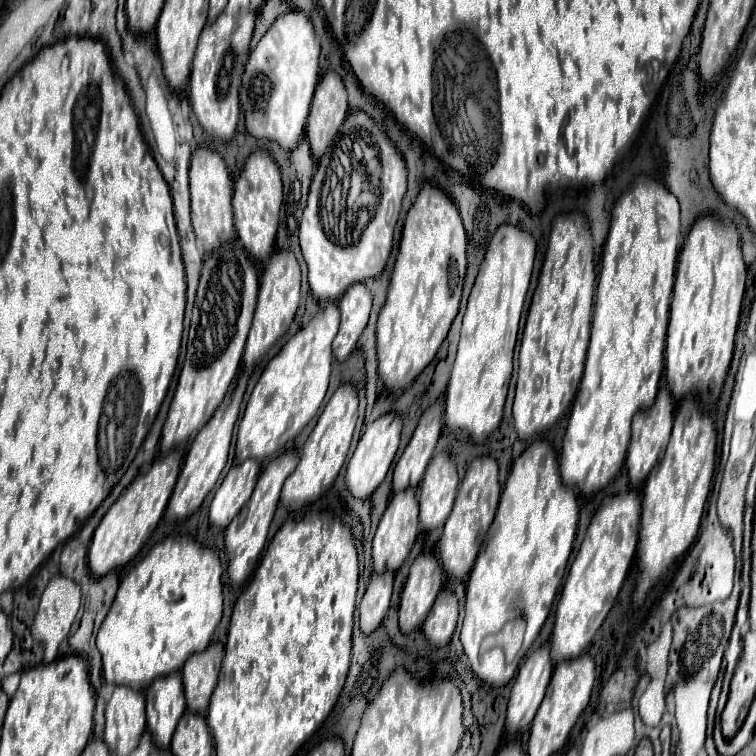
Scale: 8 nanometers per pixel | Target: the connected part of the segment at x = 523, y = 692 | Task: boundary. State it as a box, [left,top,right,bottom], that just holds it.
[506,643,554,737]

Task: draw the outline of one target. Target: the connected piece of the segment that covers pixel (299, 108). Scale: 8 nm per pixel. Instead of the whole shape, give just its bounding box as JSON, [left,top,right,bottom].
[244,11,320,151]

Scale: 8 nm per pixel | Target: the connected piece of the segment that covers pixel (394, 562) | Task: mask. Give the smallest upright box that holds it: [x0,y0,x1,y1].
[372,489,418,573]

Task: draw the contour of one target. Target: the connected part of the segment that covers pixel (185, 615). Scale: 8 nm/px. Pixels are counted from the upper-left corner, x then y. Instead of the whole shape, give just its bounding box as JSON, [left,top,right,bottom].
[96,537,223,689]

